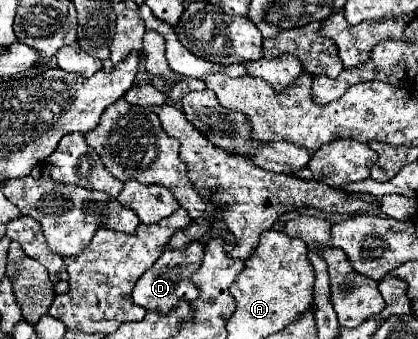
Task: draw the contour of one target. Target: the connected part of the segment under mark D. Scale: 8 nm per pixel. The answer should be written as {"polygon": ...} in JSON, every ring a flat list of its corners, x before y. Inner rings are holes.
{"polygon":[[192,243,186,253,182,251,164,251,154,267,150,267,136,283,132,291,132,299,136,305,142,305,144,309,154,309,158,313,168,313,180,299,192,301,198,297,198,289,192,283,192,275,198,271,202,259,202,247,198,243]]}

